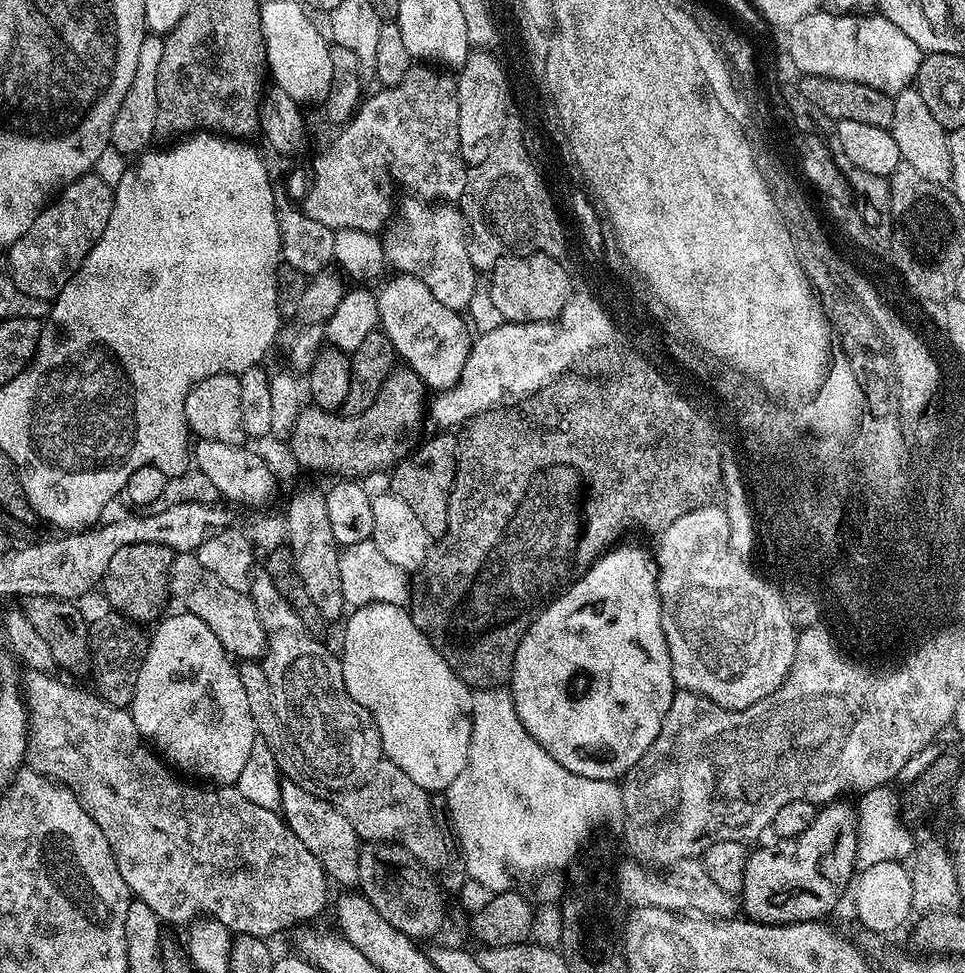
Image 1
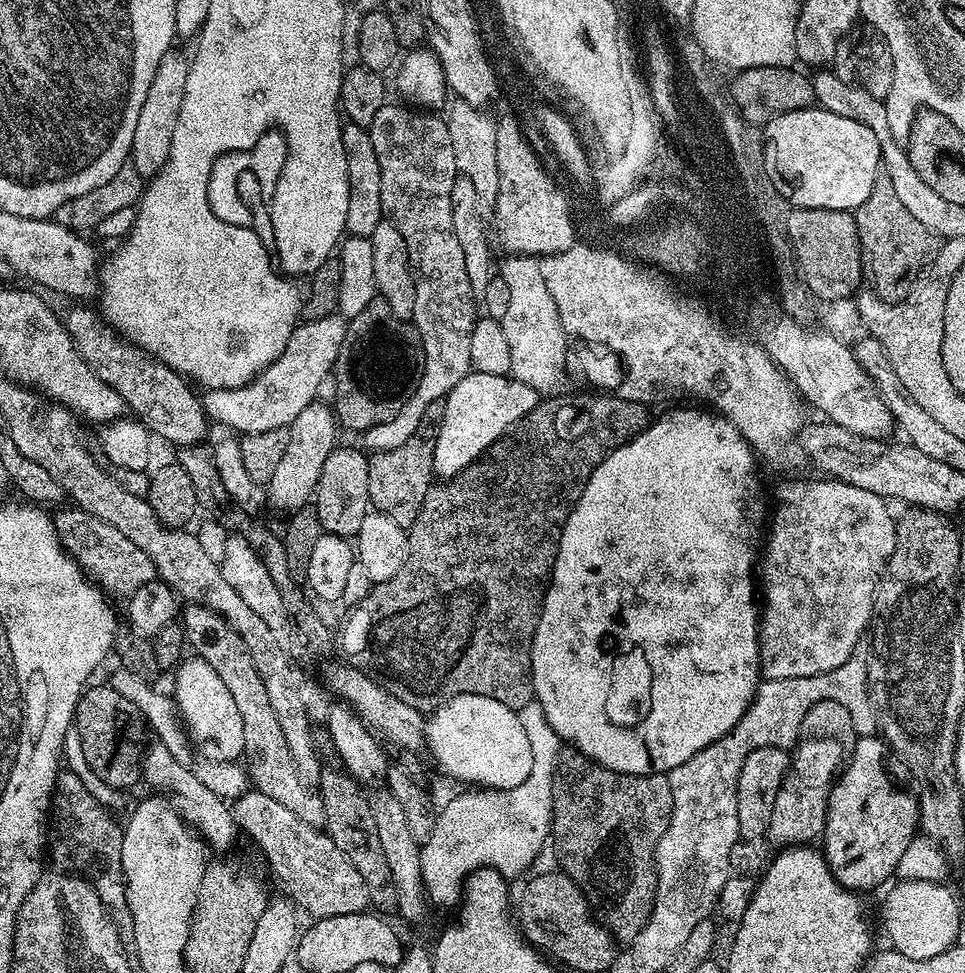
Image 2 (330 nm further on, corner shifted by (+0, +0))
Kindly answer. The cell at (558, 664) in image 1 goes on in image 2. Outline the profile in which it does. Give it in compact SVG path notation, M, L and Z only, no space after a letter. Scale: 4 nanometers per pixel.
M676 406L673 408L676 409L673 412L666 413L661 420L653 419L645 432L640 432L630 442L626 442L621 448L611 452L596 467L594 474L586 482L586 486L562 530L560 549L556 555L556 565L552 567L552 575L548 581L548 592L544 595L544 605L540 611L538 626L532 639L532 691L535 703L540 704L546 714L546 722L550 722L550 726L554 726L554 730L559 734L565 745L577 748L579 752L586 754L591 760L606 766L610 770L618 770L626 774L670 773L674 770L674 766L682 766L682 762L694 758L694 754L698 754L698 750L706 750L706 746L718 742L738 723L742 714L746 714L746 710L756 693L756 687L760 685L762 679L760 675L761 609L758 607L758 584L754 579L754 573L758 568L758 549L762 544L762 529L766 524L766 512L764 516L764 496L760 493L760 476L756 473L758 456L752 445L745 440L739 428L731 424L724 416L712 410L703 412L700 409L703 407L700 406Z

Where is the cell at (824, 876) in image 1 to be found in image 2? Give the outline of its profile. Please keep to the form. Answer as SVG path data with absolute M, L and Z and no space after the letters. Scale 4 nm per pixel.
M879 735L859 737L828 799L822 837L824 861L832 877L857 894L864 894L867 888L876 888L879 884L887 885L896 876L898 861L920 827L916 797L911 791L903 792L892 785L884 769L884 752L886 756L886 745Z

